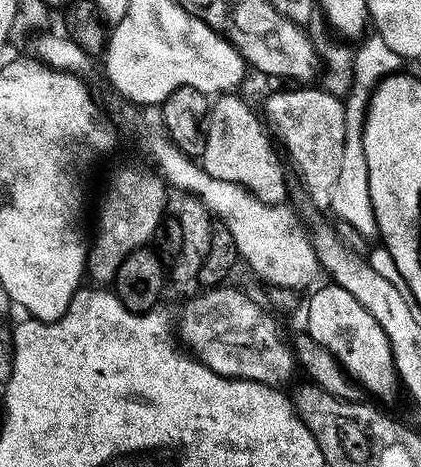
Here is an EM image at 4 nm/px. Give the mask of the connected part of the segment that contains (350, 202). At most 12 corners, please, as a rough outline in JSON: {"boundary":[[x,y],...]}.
{"boundary":[[378,34],[354,49],[343,162],[329,212],[362,237],[378,231],[363,123],[373,89],[405,58]]}

